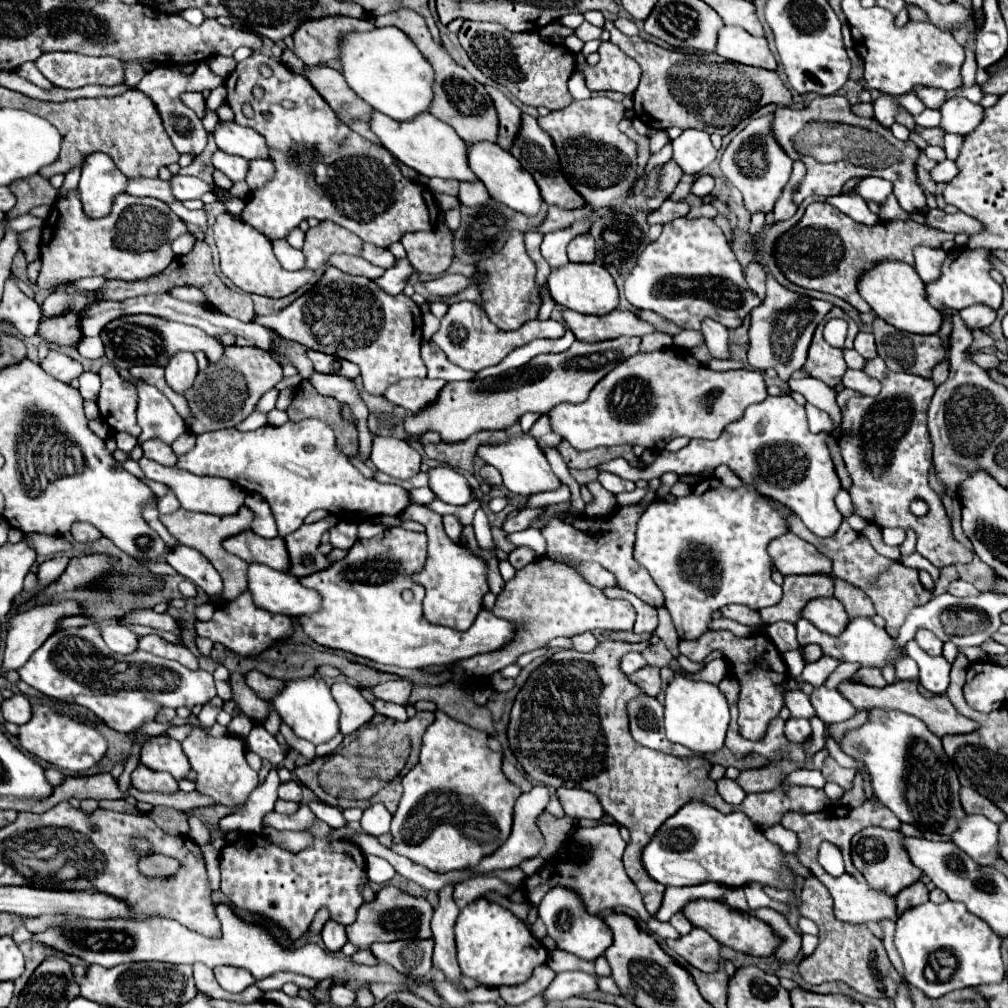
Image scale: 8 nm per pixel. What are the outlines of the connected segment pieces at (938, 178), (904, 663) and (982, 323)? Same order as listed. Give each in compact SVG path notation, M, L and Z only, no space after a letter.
M944 160L944 162L938 162L932 170L930 170L930 176L932 176L932 180L934 182L950 182L954 176L956 176L956 172L958 172L958 168L956 168L956 164L952 162L952 160Z
M910 656L898 660L894 668L896 668L896 680L906 680L906 678L914 680L914 678L918 678L918 666Z
M982 304L964 308L958 314L960 314L960 318L964 320L964 324L970 330L974 330L974 328L988 328L996 320L996 312L990 312L990 308L982 308Z

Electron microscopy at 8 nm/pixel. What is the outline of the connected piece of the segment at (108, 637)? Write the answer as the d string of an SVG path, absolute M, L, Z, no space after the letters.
M104 624L100 626L100 634L108 648L116 654L130 654L138 648L138 638L122 624Z

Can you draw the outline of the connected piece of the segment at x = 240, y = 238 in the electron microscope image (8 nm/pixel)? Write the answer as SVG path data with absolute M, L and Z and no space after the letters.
M220 214L214 222L214 240L220 250L220 268L222 272L244 292L268 296L268 298L284 298L292 292L296 292L300 286L304 286L312 278L312 270L304 268L298 272L284 270L274 252L272 244L266 236L262 236L258 230L250 228L250 224L242 220L234 220L230 214Z

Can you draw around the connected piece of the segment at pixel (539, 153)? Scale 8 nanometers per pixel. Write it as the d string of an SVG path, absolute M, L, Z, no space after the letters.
M522 114L522 120L520 120L520 130L510 146L510 152L514 158L518 158L518 162L532 174L532 178L536 180L538 188L540 188L540 196L546 204L554 206L558 204L560 208L582 208L586 206L584 200L578 196L578 192L574 192L564 174L560 172L560 162L558 162L558 154L556 154L556 148L554 148L554 142L550 140L550 136L540 128L538 120L528 116L528 114Z

